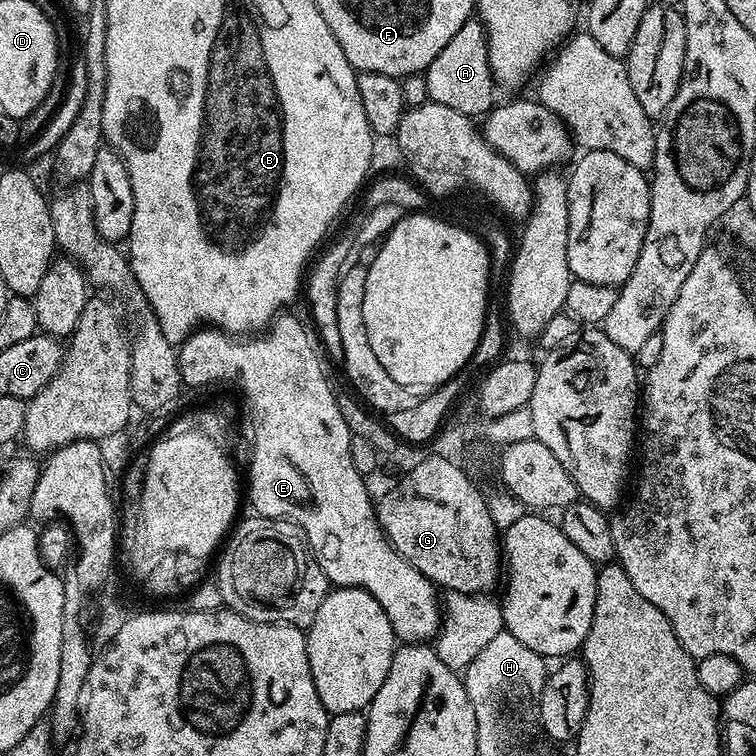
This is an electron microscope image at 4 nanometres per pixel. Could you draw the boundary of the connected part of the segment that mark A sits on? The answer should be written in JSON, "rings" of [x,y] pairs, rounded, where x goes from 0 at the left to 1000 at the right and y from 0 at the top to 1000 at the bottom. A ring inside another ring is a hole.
{"rings":[[[626,24],[615,29],[611,40],[606,40],[606,45],[601,45],[601,50],[590,56],[585,71],[579,71],[574,82],[569,82],[565,95],[560,99],[570,136],[595,140],[595,146],[606,146],[606,151],[626,156],[644,155],[657,136],[659,112],[651,103],[646,52],[640,33],[634,25]]]}

